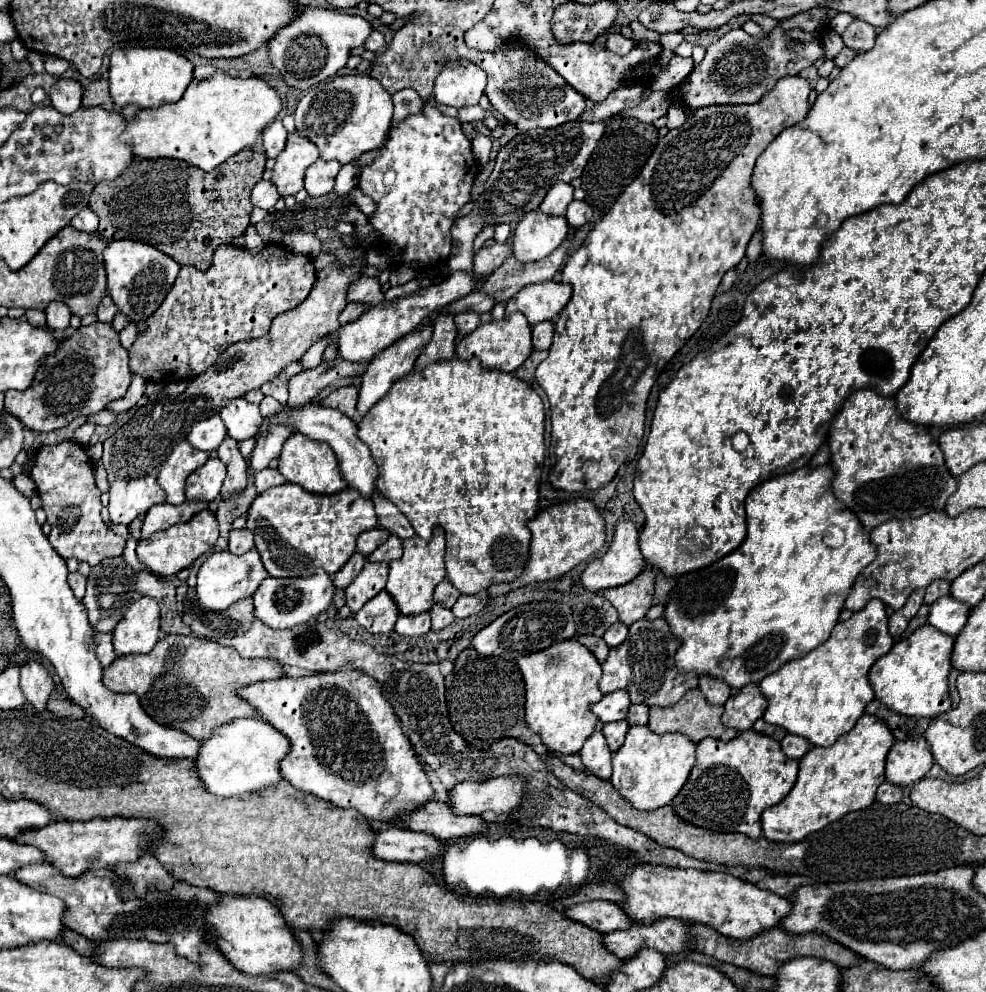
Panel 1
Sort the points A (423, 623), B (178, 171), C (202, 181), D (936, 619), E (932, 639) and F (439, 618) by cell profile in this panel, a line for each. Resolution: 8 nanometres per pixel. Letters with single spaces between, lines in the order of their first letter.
A
B C
D
E
F

